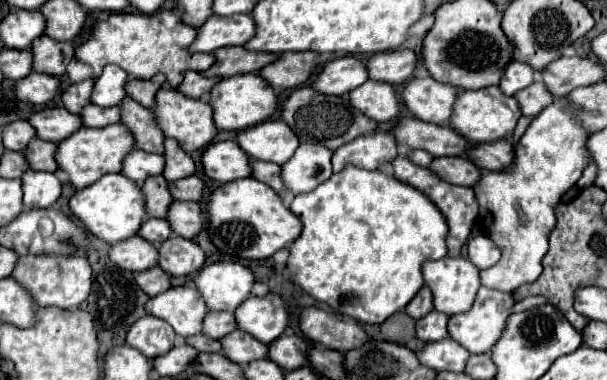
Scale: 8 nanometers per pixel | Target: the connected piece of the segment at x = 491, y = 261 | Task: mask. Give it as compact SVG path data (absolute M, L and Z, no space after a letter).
M478 235L478 237L468 239L468 259L478 269L488 269L498 263L500 249L492 241L488 241L486 235Z

